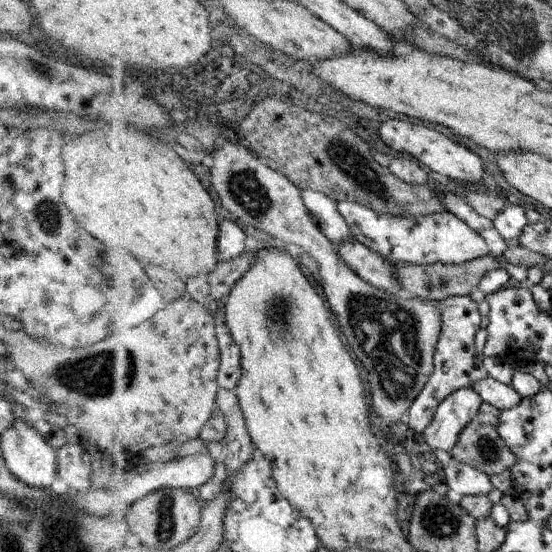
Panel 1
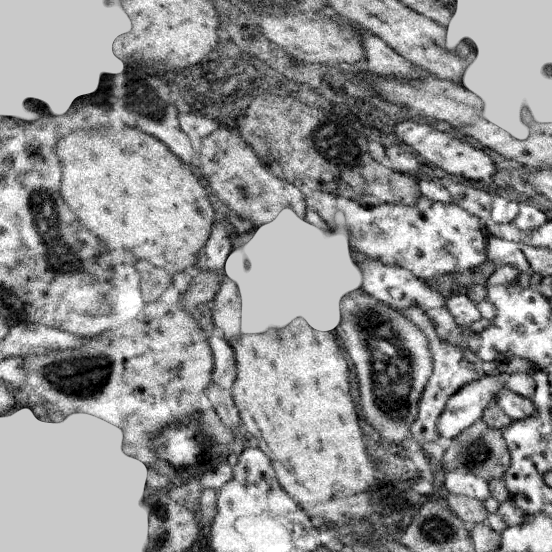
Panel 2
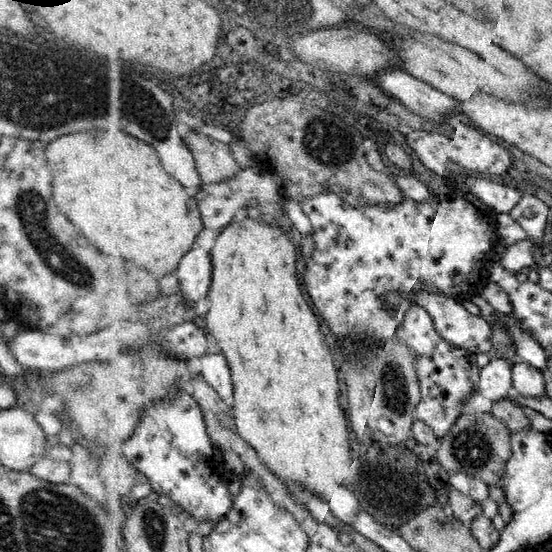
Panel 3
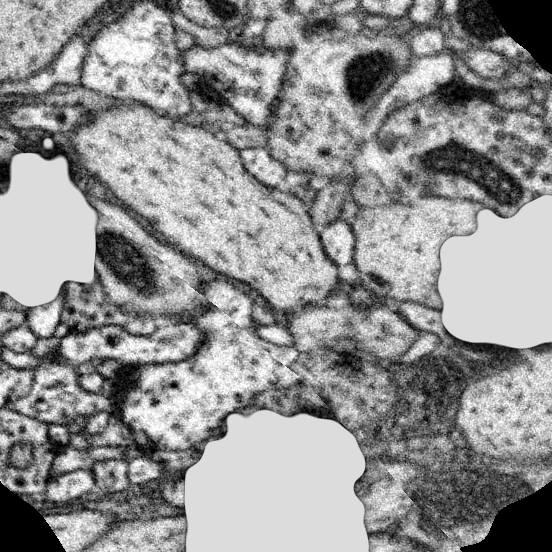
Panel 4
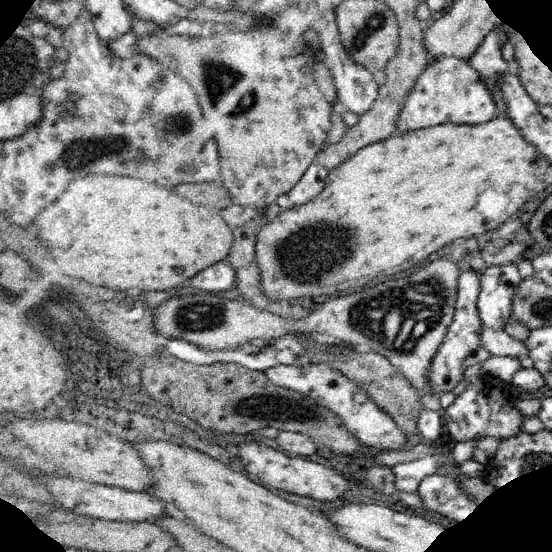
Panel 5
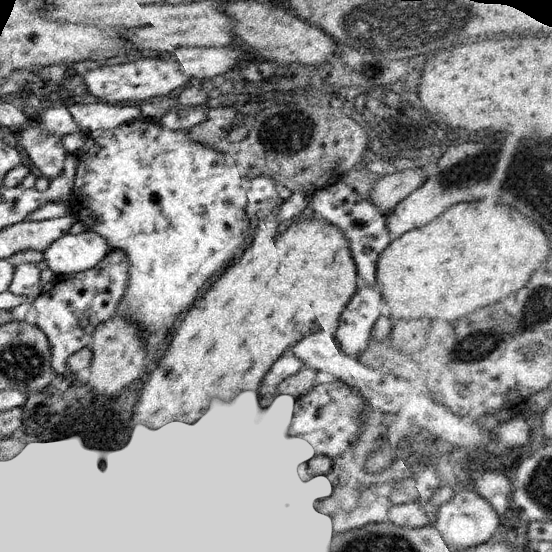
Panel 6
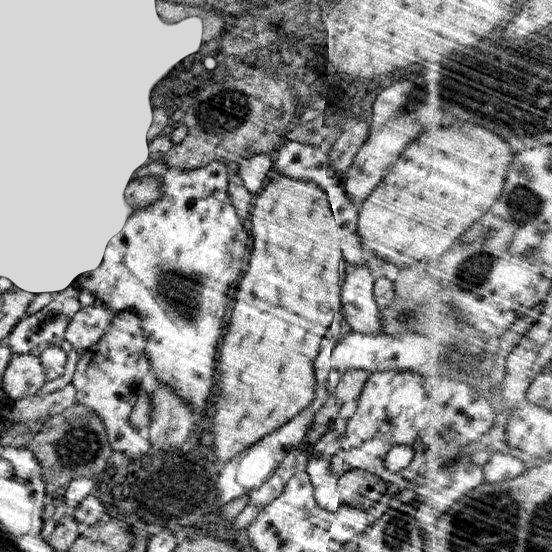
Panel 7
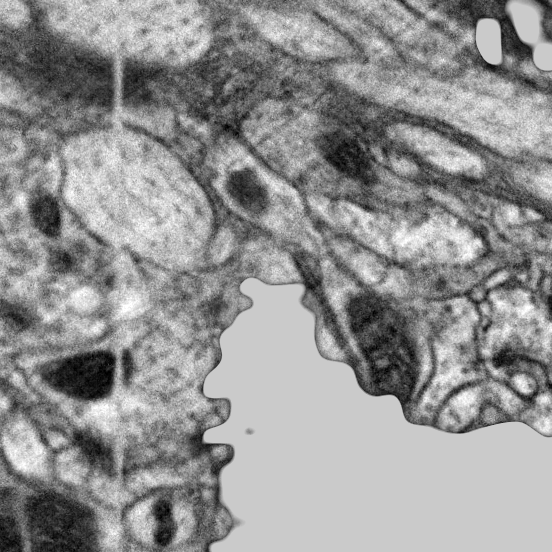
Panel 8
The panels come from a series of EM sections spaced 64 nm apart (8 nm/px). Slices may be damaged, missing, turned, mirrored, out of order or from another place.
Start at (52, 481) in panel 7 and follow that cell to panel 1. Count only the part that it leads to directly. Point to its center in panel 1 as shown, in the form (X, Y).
(480, 445)

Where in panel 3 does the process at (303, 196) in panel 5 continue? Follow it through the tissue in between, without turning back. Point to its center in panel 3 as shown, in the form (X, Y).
(217, 369)

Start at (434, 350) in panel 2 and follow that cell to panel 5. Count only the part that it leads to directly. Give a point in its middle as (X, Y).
(463, 346)

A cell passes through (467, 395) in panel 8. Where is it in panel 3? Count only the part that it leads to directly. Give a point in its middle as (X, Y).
(495, 383)

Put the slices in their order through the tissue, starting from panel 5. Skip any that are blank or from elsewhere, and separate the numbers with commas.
5, 1, 8, 2, 4, 3, 6, 7

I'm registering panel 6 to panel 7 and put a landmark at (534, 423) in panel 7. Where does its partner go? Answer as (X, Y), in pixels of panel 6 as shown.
(474, 508)

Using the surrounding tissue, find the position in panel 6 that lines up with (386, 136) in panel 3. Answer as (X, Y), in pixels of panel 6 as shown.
(233, 108)

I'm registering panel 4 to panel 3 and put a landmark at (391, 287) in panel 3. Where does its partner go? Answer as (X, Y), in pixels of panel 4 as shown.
(186, 351)

